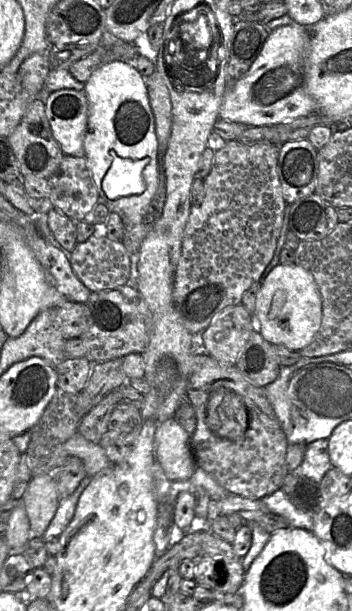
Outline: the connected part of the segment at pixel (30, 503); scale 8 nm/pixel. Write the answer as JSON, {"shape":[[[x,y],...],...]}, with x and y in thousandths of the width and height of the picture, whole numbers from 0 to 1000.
{"shape":[[[145,777],[91,781],[63,813],[94,879],[119,881],[168,825],[156,789]]]}

